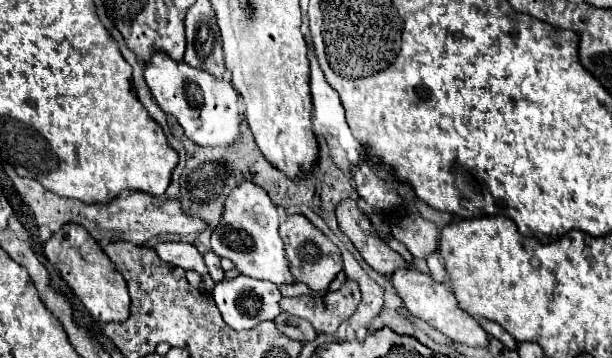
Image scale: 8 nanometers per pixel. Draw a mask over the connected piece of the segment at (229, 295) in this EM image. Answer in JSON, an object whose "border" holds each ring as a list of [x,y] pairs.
{"border":[[[240,275],[240,277],[234,277],[234,279],[226,279],[226,281],[216,283],[210,295],[212,295],[216,307],[220,309],[224,323],[230,325],[236,331],[252,329],[260,321],[276,319],[280,315],[280,305],[278,303],[282,299],[282,293],[280,293],[280,289],[274,283],[268,283],[268,281],[258,281],[258,279]]]}

